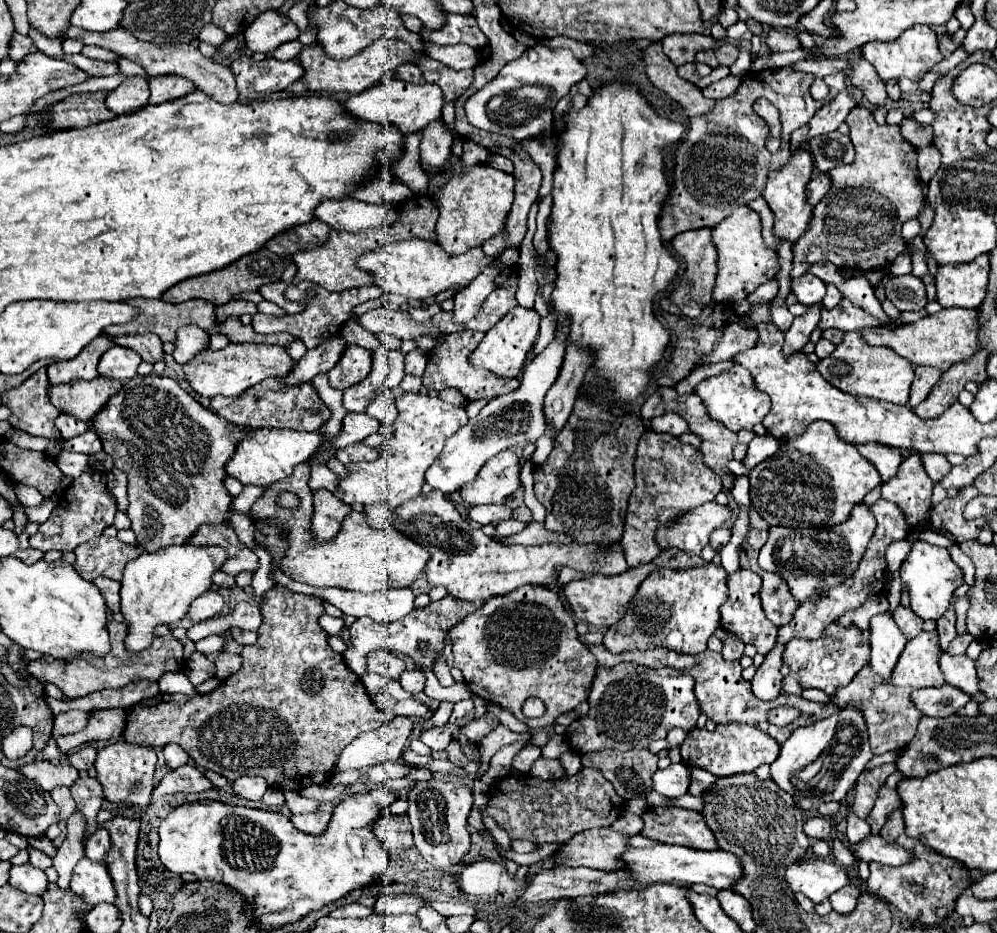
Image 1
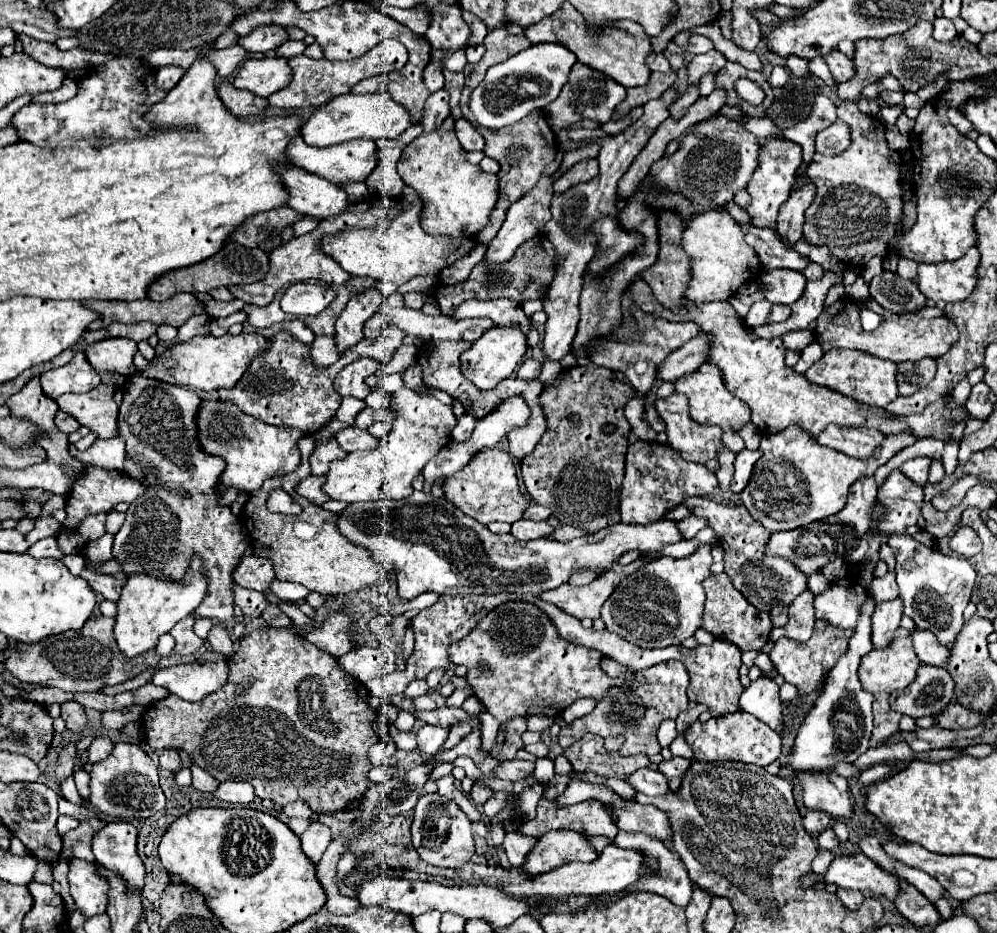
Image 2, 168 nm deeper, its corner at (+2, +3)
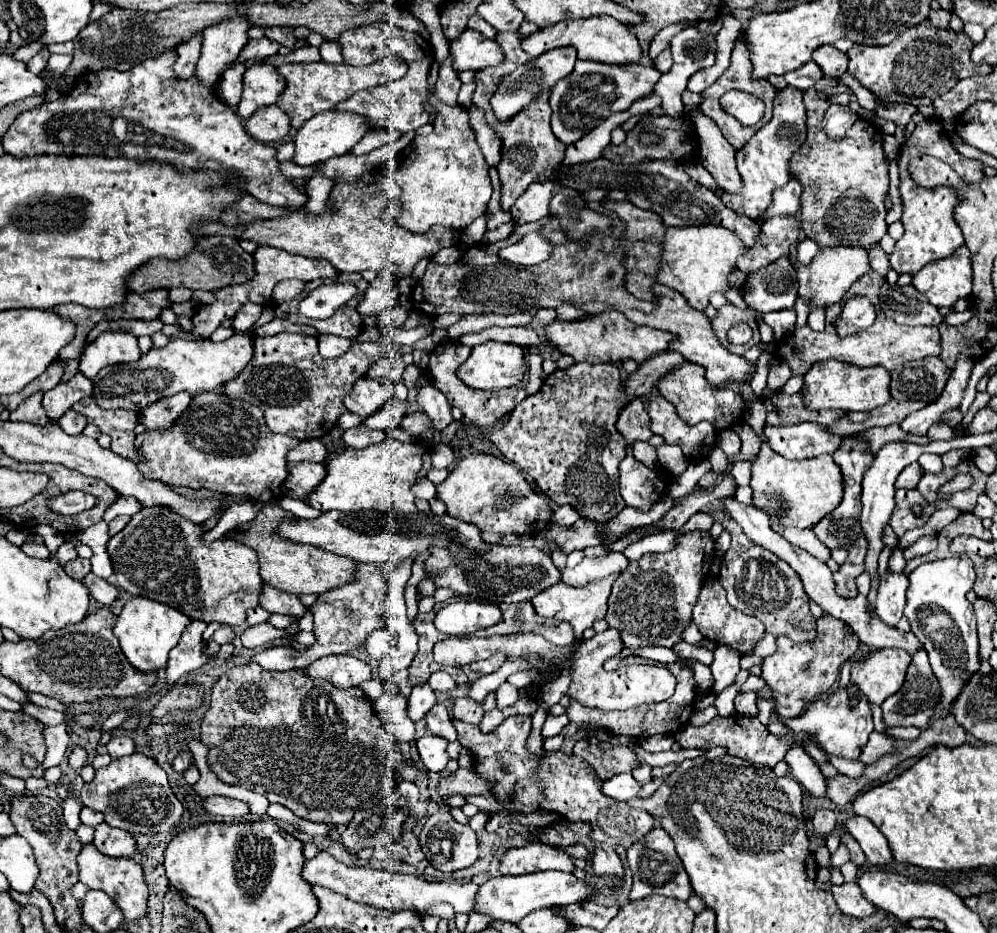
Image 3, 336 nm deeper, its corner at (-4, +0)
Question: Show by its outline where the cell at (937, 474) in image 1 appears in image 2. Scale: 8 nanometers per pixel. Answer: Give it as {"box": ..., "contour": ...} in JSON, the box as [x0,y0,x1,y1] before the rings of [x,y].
{"box":[899,457,931,485],"contour":[[[915,457],[905,461],[899,469],[903,469],[903,473],[913,479],[919,485],[927,483],[927,475],[929,475],[929,467],[931,467],[931,459],[929,457]]]}

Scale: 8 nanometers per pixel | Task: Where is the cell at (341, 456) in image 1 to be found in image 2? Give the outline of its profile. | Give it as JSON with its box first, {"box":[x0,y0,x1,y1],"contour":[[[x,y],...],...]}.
{"box":[337,427,379,453],"contour":[[[347,427],[341,433],[337,433],[337,443],[343,451],[355,453],[355,451],[375,449],[379,441],[369,431],[363,431],[363,429],[357,429],[357,427]]]}

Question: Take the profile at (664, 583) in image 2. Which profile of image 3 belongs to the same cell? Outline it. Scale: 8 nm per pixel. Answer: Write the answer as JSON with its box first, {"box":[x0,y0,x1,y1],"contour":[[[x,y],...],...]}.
{"box":[605,530,715,646],"contour":[[[693,530],[677,538],[677,546],[661,554],[645,554],[639,562],[629,562],[629,568],[615,580],[609,610],[605,620],[621,632],[625,646],[665,646],[681,642],[683,628],[691,622],[693,602],[701,592],[701,582],[709,574],[715,544],[709,532]]]}

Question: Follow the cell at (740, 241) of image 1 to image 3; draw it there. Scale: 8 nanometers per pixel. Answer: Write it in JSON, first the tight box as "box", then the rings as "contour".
{"box":[657,226,745,310],"contour":[[[689,226],[667,228],[661,240],[661,268],[657,272],[657,284],[663,284],[679,292],[687,304],[695,310],[703,310],[709,304],[709,294],[729,288],[727,274],[735,268],[737,256],[745,254],[745,244],[723,226]]]}

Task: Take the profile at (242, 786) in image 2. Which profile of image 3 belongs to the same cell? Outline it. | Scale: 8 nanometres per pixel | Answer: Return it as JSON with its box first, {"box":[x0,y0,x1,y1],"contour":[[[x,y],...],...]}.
{"box":[203,796,249,820],"contour":[[[209,796],[203,800],[203,808],[213,816],[225,816],[229,820],[239,820],[241,816],[249,814],[247,804],[227,796]]]}

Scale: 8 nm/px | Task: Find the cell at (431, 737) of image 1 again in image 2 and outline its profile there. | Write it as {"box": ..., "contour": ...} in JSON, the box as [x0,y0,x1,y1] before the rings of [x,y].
{"box":[417,725,449,755],"contour":[[[425,725],[417,731],[417,749],[425,755],[435,755],[439,751],[439,747],[443,745],[443,741],[447,739],[449,731],[443,727],[433,727],[433,725]]]}

